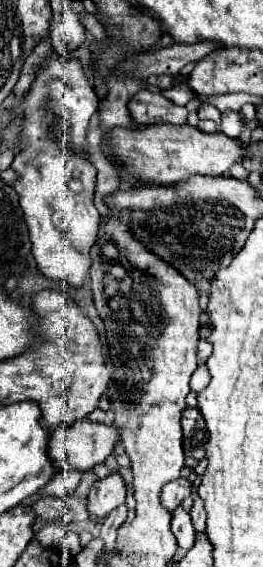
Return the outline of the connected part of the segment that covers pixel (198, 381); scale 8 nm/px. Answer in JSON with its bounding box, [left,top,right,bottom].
[191,365,211,393]

